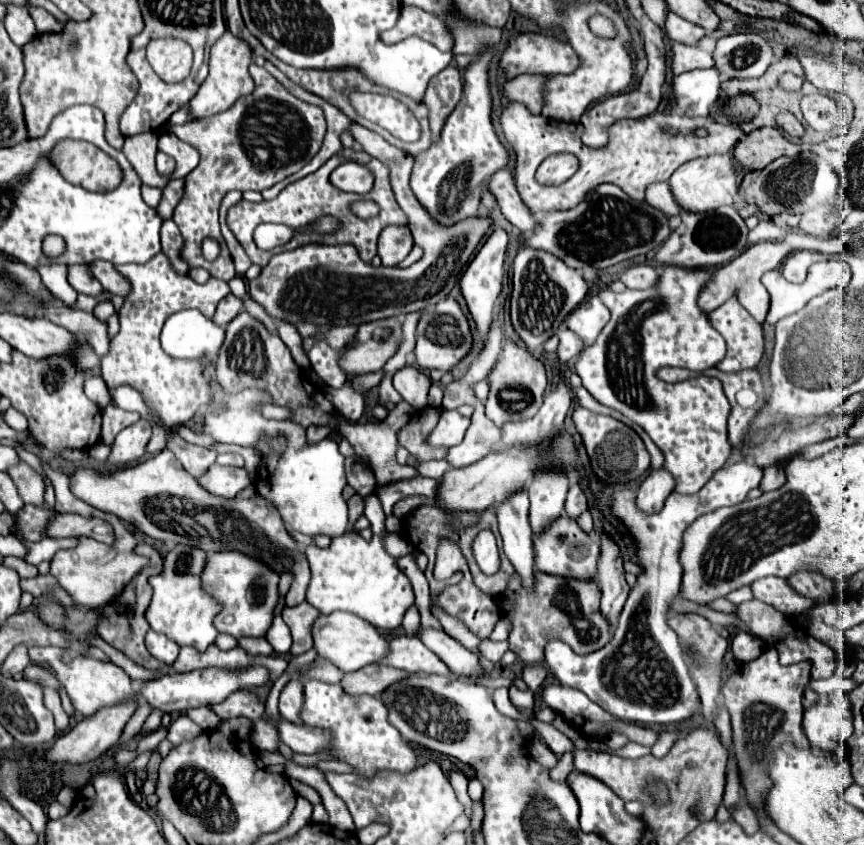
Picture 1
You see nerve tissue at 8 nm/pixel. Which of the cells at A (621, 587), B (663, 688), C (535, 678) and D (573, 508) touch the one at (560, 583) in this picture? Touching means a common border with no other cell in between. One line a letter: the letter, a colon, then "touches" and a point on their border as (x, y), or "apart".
A: touches (600, 605)
B: touches (573, 649)
C: touches (533, 664)
D: apart

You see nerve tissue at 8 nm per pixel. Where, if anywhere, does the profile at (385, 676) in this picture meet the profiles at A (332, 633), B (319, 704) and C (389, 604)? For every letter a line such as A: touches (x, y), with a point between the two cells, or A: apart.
A: touches (360, 668)
B: touches (356, 694)
C: apart

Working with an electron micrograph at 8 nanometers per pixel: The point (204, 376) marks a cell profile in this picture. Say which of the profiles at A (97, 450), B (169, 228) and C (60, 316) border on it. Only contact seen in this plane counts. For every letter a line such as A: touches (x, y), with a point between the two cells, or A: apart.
A: apart
B: touches (172, 264)
C: touches (109, 348)

